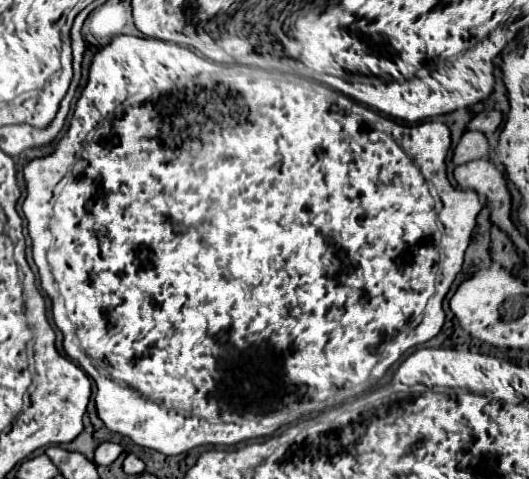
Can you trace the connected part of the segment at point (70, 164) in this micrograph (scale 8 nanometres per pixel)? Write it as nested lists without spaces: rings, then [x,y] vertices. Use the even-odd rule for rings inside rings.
[[[123,34],[115,36],[113,42],[109,46],[105,46],[103,50],[99,50],[95,54],[93,62],[91,62],[89,82],[83,88],[81,98],[75,104],[75,112],[73,112],[69,130],[63,134],[63,138],[59,142],[55,142],[51,154],[35,158],[23,168],[25,182],[27,182],[27,198],[23,202],[23,214],[27,218],[29,236],[33,240],[33,260],[37,264],[37,268],[39,268],[41,288],[53,300],[53,320],[57,322],[57,328],[63,332],[65,354],[71,360],[79,362],[79,366],[97,384],[97,396],[95,396],[97,414],[105,422],[105,426],[109,430],[121,434],[121,436],[131,438],[139,446],[145,446],[145,448],[151,448],[151,450],[157,450],[157,452],[163,452],[163,454],[169,454],[169,456],[183,454],[183,452],[187,452],[187,450],[191,450],[195,446],[203,446],[203,444],[227,444],[227,446],[231,446],[231,444],[239,444],[243,440],[269,436],[277,428],[297,420],[299,416],[305,416],[309,412],[321,412],[325,408],[333,408],[333,406],[337,406],[337,404],[341,404],[341,402],[345,402],[349,398],[359,396],[361,392],[371,388],[375,384],[375,380],[379,380],[409,348],[413,348],[417,344],[423,344],[423,342],[431,340],[433,336],[437,336],[441,326],[445,324],[443,300],[445,300],[455,276],[459,274],[459,270],[463,266],[463,254],[465,254],[465,250],[469,246],[469,240],[471,240],[471,234],[473,234],[473,228],[475,228],[475,218],[483,208],[483,198],[475,190],[459,190],[449,182],[449,176],[447,176],[449,150],[451,150],[451,132],[443,122],[399,124],[395,120],[379,116],[377,112],[357,104],[355,100],[343,96],[341,92],[337,92],[333,88],[325,88],[325,84],[319,84],[319,82],[295,76],[295,74],[281,74],[281,72],[265,74],[259,68],[249,68],[249,66],[241,66],[241,64],[231,64],[231,66],[215,64],[211,60],[203,60],[201,56],[197,56],[193,50],[189,50],[185,46],[177,46],[177,44],[169,44],[169,42],[161,42],[161,40],[151,40],[151,38],[139,38],[139,36],[123,36]],[[391,340],[395,340],[395,348],[379,348],[381,344],[387,344]]]

